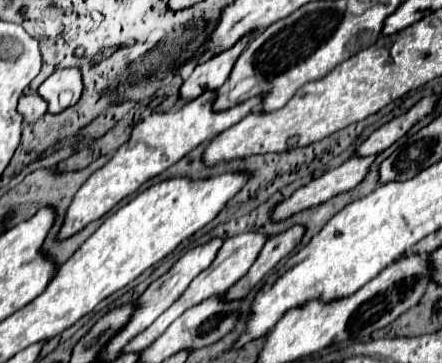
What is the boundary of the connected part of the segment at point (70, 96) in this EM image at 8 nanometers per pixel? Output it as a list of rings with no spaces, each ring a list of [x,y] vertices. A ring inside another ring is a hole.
[[[60,68],[40,84],[38,94],[48,102],[48,112],[58,114],[80,100],[82,88],[80,68]]]

